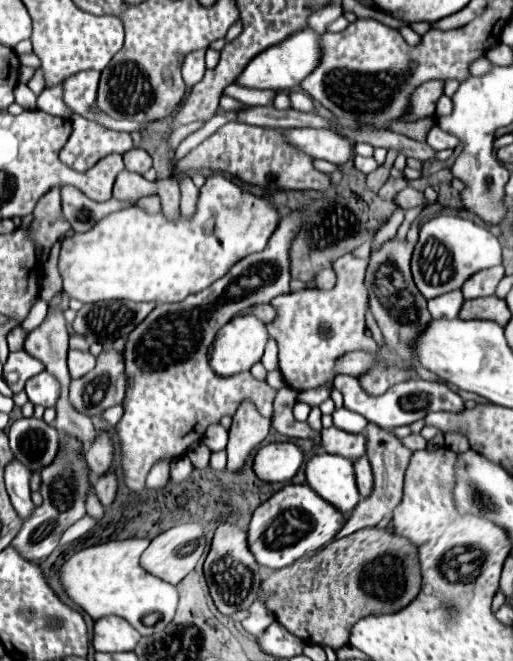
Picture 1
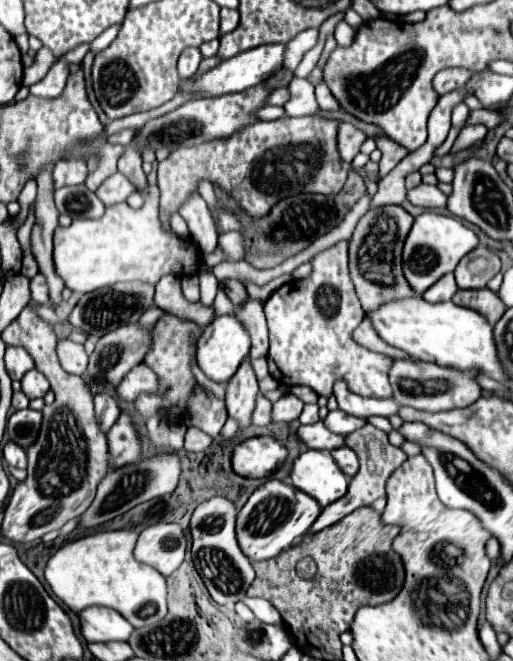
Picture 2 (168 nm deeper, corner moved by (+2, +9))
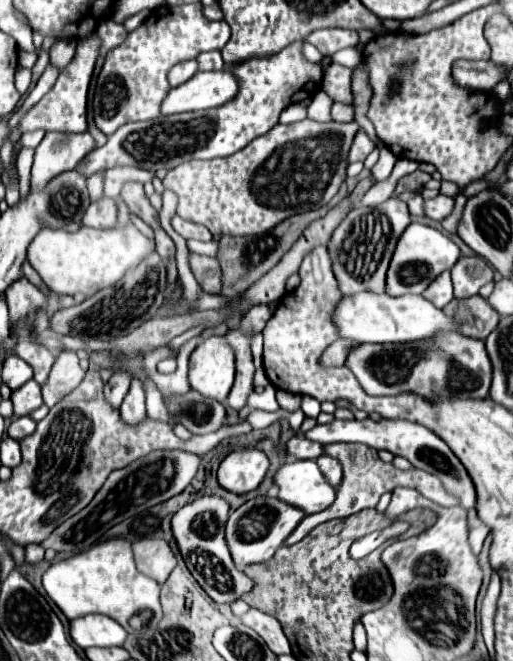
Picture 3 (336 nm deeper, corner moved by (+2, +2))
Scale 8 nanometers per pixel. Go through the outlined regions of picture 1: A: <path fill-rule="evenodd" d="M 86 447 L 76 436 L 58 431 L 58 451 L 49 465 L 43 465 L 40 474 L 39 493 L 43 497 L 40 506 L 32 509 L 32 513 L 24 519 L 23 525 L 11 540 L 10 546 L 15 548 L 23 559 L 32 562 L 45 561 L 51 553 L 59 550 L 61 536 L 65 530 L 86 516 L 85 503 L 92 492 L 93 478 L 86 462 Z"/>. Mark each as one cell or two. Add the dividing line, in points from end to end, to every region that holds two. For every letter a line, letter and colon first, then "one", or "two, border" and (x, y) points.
A: one

